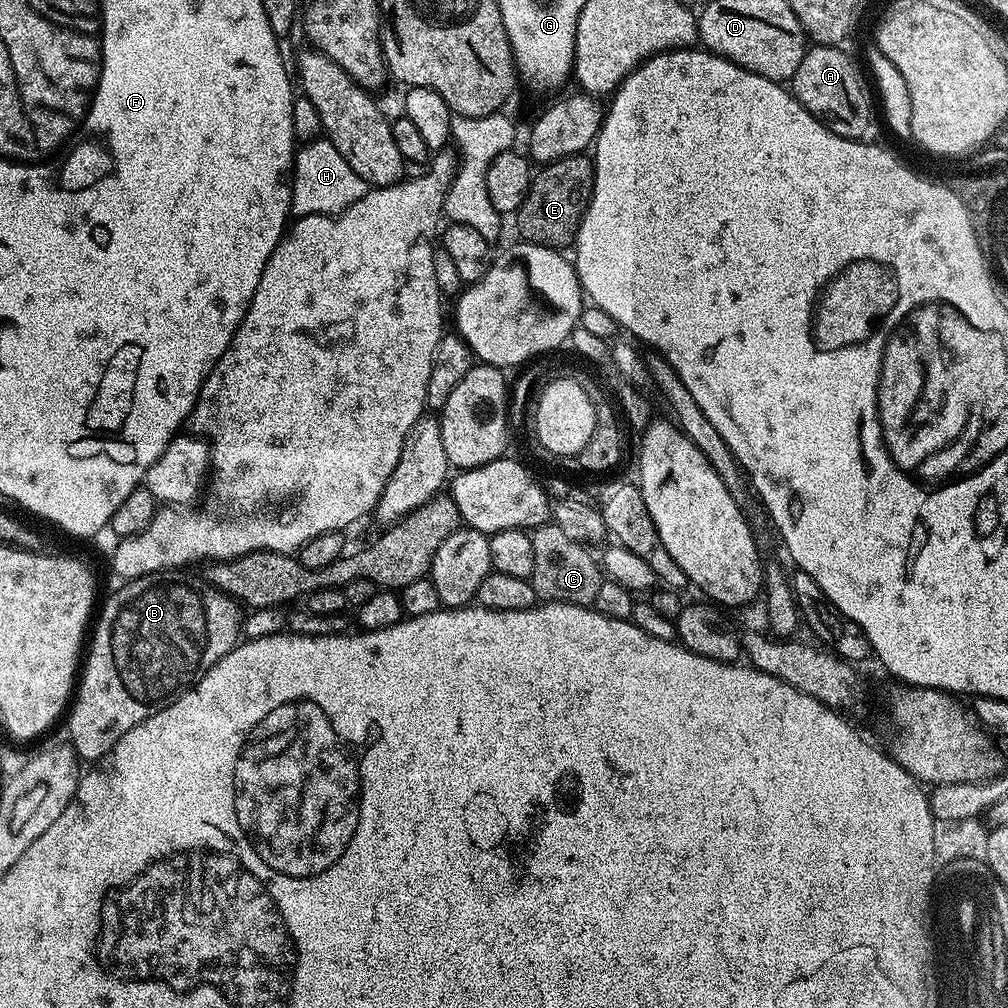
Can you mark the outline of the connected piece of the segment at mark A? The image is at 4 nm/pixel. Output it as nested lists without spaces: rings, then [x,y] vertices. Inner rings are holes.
[[[840,46],[809,47],[792,76],[790,91],[814,119],[821,120],[834,134],[854,140],[863,137],[872,124],[874,92],[865,69],[860,69],[844,50]]]

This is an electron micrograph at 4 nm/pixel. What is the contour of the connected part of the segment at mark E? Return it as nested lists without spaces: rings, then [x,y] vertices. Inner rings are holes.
[[[587,155],[567,156],[545,164],[533,175],[524,195],[520,208],[514,214],[514,220],[520,227],[525,241],[530,244],[541,244],[547,248],[563,249],[563,244],[571,245],[576,238],[576,227],[586,207],[586,197],[592,191],[592,170],[594,167]]]

